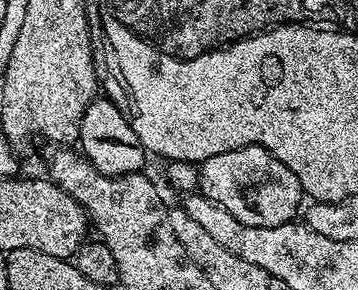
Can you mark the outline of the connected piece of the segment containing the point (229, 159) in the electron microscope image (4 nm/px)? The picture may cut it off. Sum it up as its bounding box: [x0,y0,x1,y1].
[199,145,306,227]

